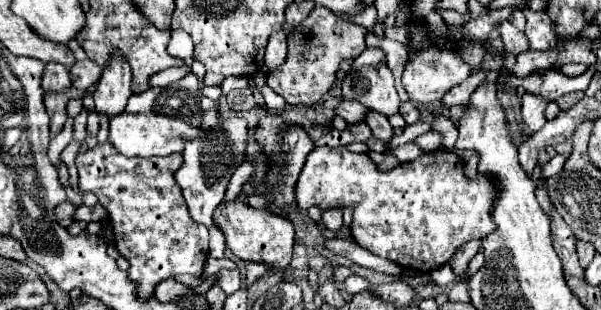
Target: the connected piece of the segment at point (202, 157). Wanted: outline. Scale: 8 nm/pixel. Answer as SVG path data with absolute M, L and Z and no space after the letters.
M240 119L238 125L232 127L232 131L224 131L232 137L226 139L218 139L218 145L212 145L206 137L198 137L198 139L188 139L184 151L182 151L182 167L178 169L176 181L182 187L188 211L192 215L194 221L202 223L202 225L212 225L212 217L214 217L214 209L222 203L228 181L232 177L232 173L236 171L238 165L242 165L242 161L246 159L246 145L248 145L248 123L246 119Z

